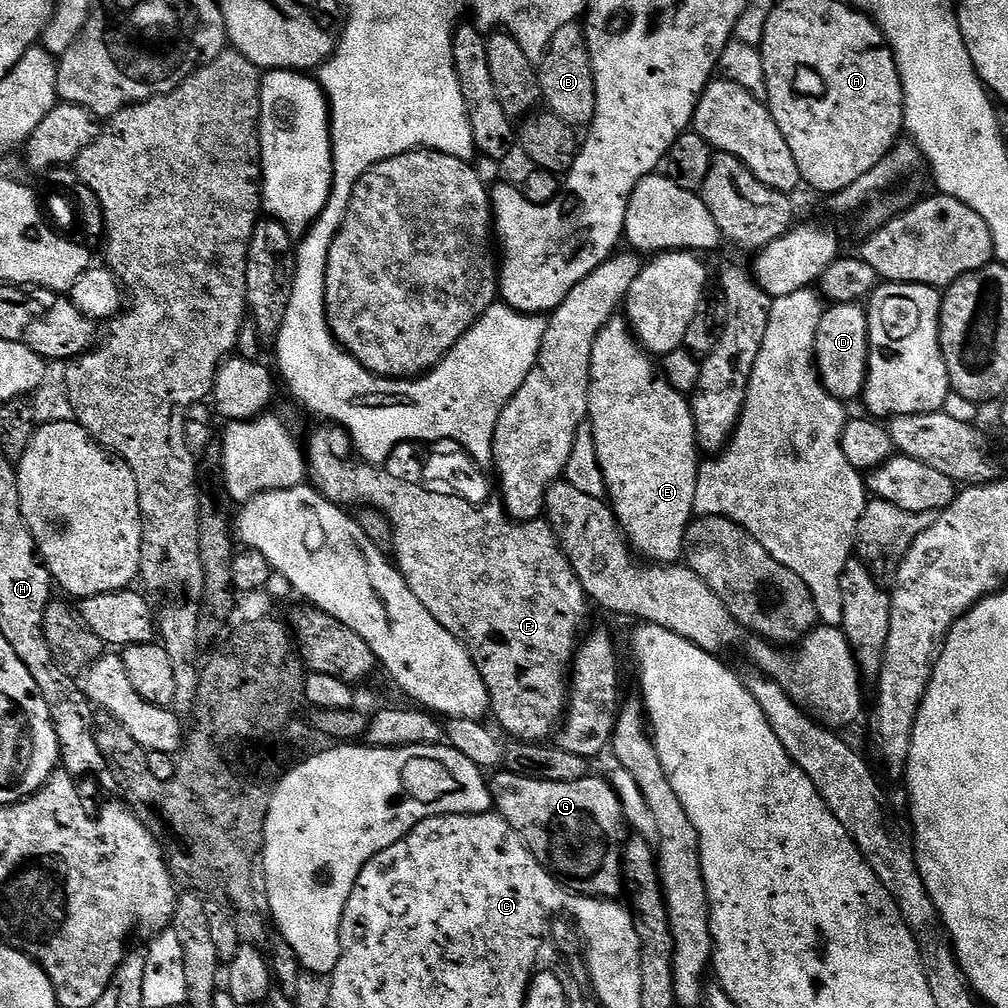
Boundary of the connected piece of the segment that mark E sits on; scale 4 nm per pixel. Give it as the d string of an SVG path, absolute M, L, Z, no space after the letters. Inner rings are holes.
M627 319L609 320L592 347L587 423L592 425L594 450L604 475L612 515L616 517L631 551L656 566L677 563L684 556L686 530L694 519L692 511L698 508L696 487L700 481L702 453L696 443L696 423L689 397L674 390L668 379L661 375L657 361L632 335Z

